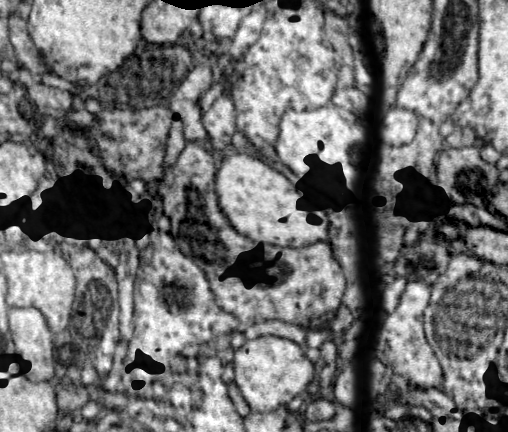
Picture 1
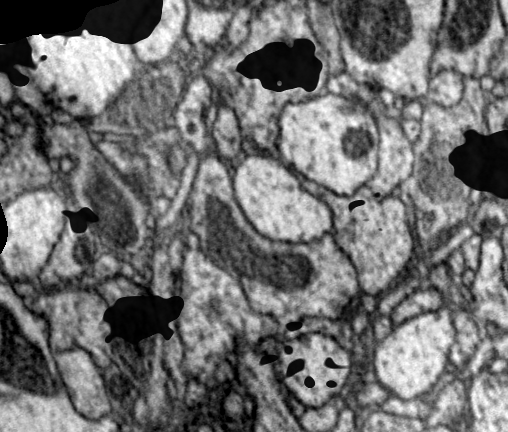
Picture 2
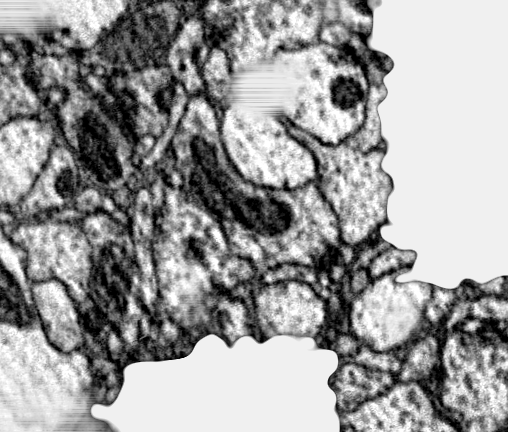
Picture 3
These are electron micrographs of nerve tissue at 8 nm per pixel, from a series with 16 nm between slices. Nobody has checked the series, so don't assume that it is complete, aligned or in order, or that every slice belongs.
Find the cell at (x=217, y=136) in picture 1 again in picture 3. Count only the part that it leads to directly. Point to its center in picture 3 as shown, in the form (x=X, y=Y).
(x=215, y=71)

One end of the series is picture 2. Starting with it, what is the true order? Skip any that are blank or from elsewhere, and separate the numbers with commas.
2, 3, 1

